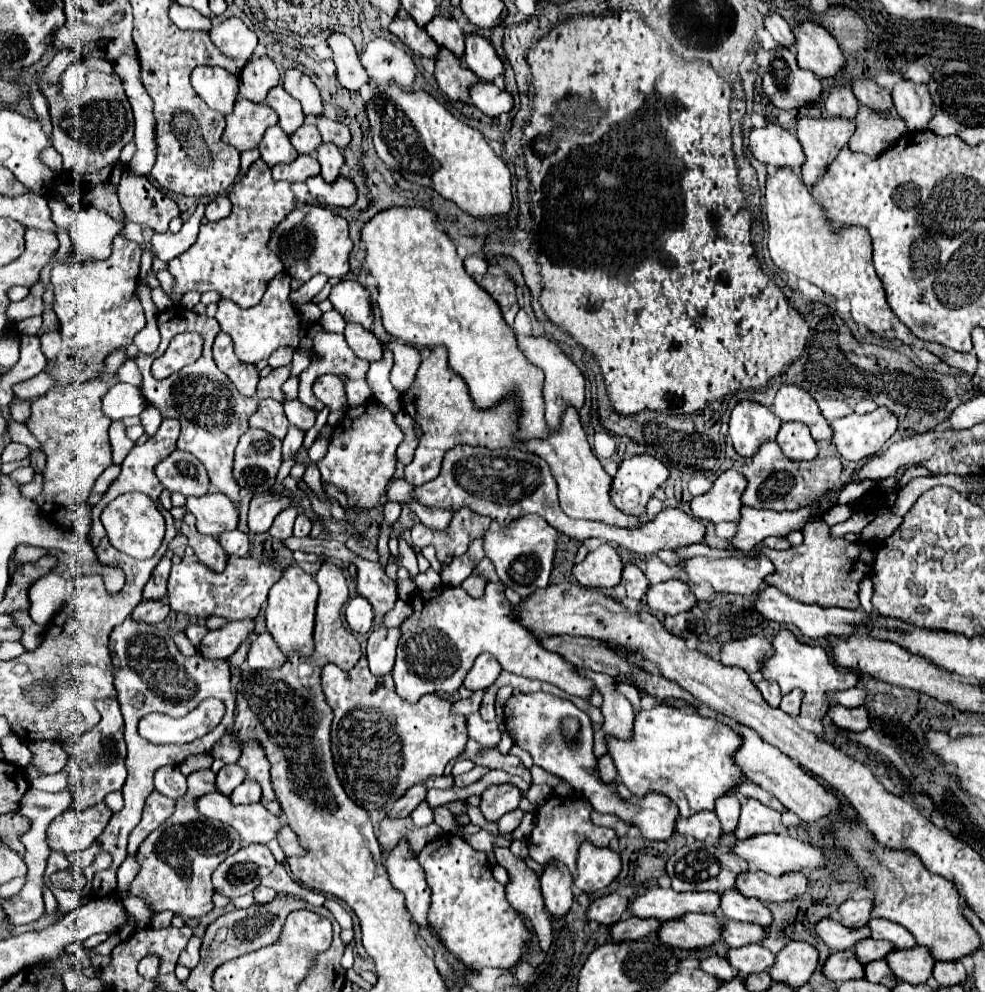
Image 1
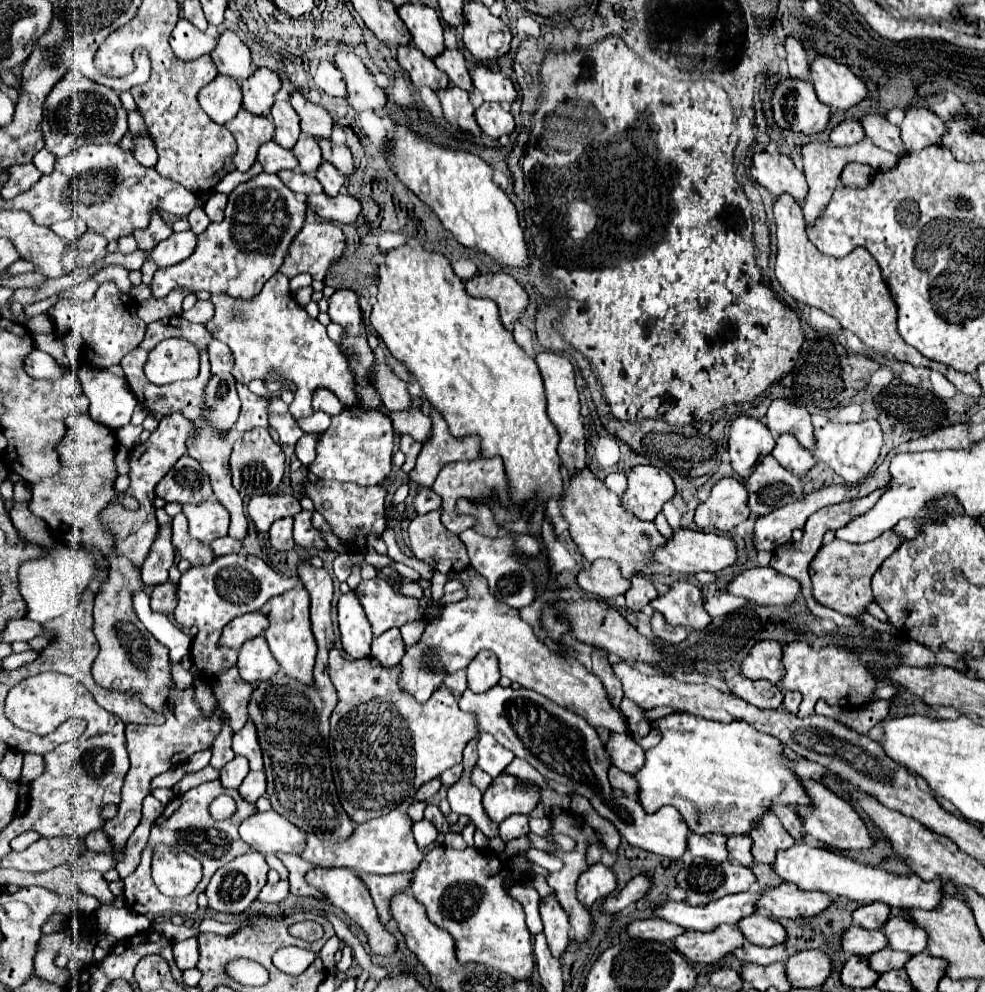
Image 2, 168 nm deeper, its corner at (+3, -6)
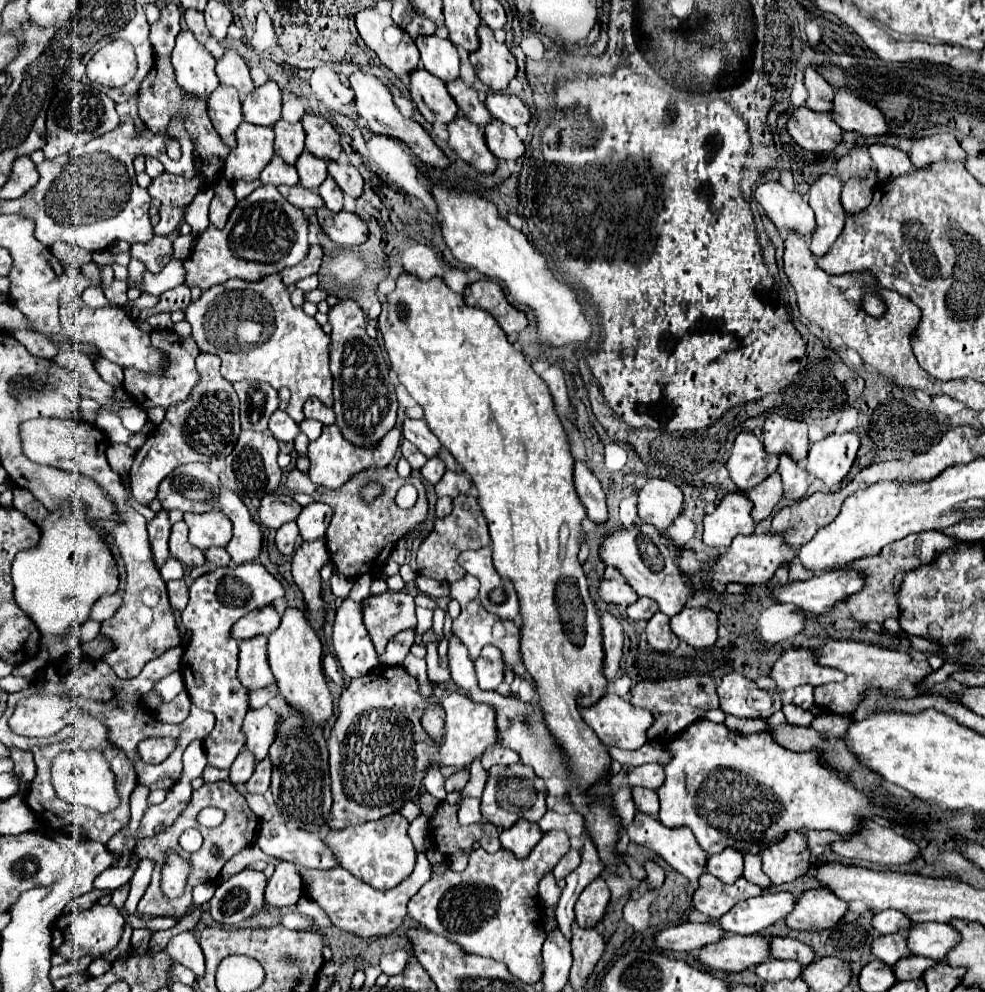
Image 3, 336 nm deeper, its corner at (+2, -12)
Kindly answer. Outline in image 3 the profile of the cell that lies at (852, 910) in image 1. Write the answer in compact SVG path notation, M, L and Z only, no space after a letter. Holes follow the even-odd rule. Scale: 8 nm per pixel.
M887 909L881 911L873 917L873 927L881 933L881 935L889 935L889 933L897 933L897 931L909 931L911 929L911 921L905 913L895 911L895 909Z

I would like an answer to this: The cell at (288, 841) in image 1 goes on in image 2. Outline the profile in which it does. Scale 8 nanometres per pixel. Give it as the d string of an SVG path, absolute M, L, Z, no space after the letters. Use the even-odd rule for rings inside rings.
M392 809L388 815L358 825L354 835L346 841L322 841L314 833L306 833L306 847L300 851L300 857L318 867L350 867L356 873L408 873L414 871L424 859L424 851L416 847L410 827L410 815L404 809Z

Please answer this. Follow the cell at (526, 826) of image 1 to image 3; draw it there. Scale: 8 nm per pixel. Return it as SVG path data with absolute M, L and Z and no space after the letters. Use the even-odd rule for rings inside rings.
M549 873L541 879L539 883L539 899L543 903L543 907L557 907L557 901L559 901L559 895L561 895L561 889L557 887L557 881L555 877Z

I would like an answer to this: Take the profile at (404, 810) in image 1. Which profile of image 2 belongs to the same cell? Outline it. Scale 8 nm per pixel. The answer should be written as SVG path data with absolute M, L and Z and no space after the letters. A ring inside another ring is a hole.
M434 779L434 781L428 781L428 783L424 783L418 791L416 791L416 797L414 797L414 801L428 801L438 789L440 789L440 779Z

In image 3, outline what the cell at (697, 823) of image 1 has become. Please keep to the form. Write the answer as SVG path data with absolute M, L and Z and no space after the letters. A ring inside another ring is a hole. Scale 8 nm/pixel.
M725 849L717 855L711 855L707 859L707 871L729 885L743 875L743 855L735 849Z

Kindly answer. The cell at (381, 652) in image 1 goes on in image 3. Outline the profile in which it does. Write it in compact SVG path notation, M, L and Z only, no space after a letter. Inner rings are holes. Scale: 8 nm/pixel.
M407 629L407 631L401 631L397 633L389 645L387 645L387 651L383 655L379 655L379 661L385 663L385 665L401 665L405 655L409 653L411 645L413 645L413 637L415 637L415 631L413 629Z

